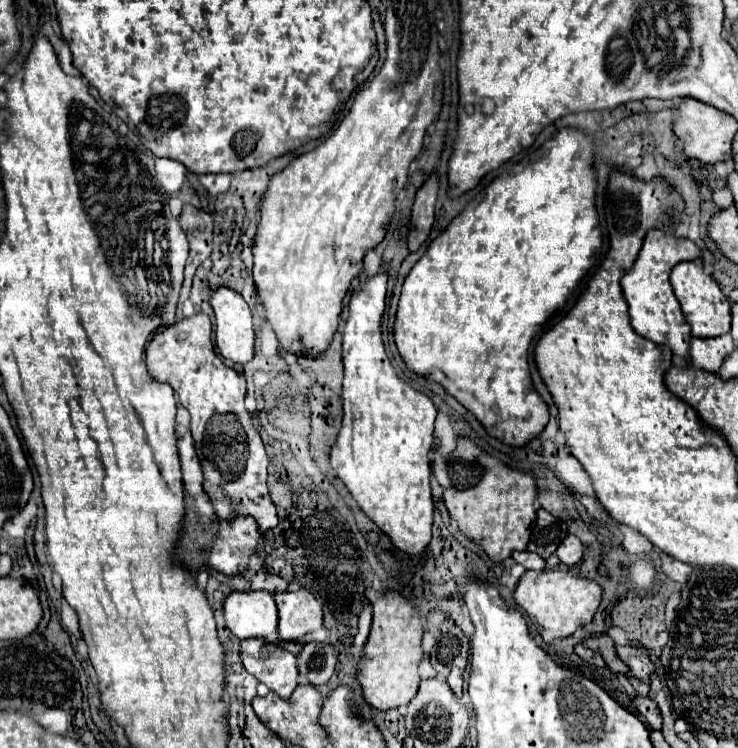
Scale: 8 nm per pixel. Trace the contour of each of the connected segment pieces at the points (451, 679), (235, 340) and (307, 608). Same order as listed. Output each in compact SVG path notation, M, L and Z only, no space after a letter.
M453 668L451 674L447 676L447 684L451 686L451 690L461 696L463 694L463 676L461 676L461 670L459 668Z
M217 288L209 300L215 312L215 342L223 358L249 362L253 358L255 330L247 302L235 290Z
M299 588L297 592L275 594L275 602L279 610L279 640L293 642L323 626L321 604L309 590Z

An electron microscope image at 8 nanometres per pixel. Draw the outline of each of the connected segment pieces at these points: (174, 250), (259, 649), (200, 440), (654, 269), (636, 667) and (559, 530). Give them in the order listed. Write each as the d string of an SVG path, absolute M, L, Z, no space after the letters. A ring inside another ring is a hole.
M169 216L169 224L167 226L169 226L167 238L171 242L171 274L177 276L175 282L173 282L173 290L175 290L175 288L179 288L179 282L181 282L181 274L183 274L183 268L185 268L189 244L187 244L187 238L181 232L181 226L179 226L177 220L173 220Z
M265 638L243 640L241 662L249 674L281 698L289 698L297 688L295 656L281 646L269 644Z
M195 314L189 320L177 322L169 328L165 328L159 336L151 340L147 346L147 370L151 378L157 382L165 382L173 388L177 396L177 404L183 406L191 414L191 436L195 442L195 450L203 468L203 488L213 502L213 508L219 518L233 520L237 514L251 516L257 522L259 532L265 532L269 528L277 526L277 512L271 502L269 490L267 490L267 452L261 442L259 432L253 426L251 414L245 410L245 378L239 376L233 368L225 366L219 356L213 350L211 342L211 320L207 314Z
M649 230L643 242L643 248L637 254L635 264L629 268L629 272L621 278L623 292L627 292L627 304L629 304L629 318L633 330L655 342L669 346L673 354L681 358L689 358L689 340L691 340L691 330L689 324L681 312L681 306L673 294L670 283L671 268L679 264L681 260L695 260L701 256L701 250L697 244L693 244L687 238L675 238L667 236L661 230ZM627 284L627 290L625 290Z
M617 646L619 658L629 666L631 676L639 678L641 682L649 682L649 676L653 674L655 666L649 660L649 654L645 648L635 648L635 646Z
M539 510L527 550L537 552L543 558L549 558L551 554L555 554L559 542L563 542L563 530L567 536L567 526L563 524L563 520L555 518L545 510Z

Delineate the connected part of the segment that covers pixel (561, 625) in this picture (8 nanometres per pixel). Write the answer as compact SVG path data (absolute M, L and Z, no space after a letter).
M565 568L543 570L543 572L527 570L519 578L513 598L529 614L529 618L533 618L533 622L537 624L539 636L545 642L551 642L555 638L571 636L577 628L583 628L593 620L601 602L601 586L593 580L575 576Z

